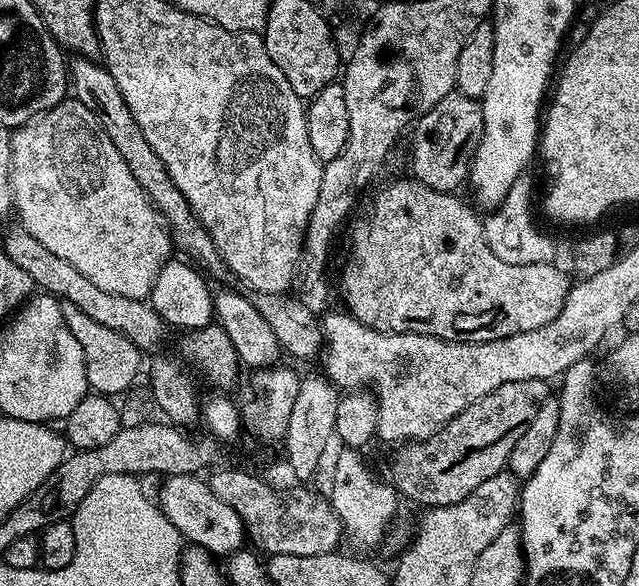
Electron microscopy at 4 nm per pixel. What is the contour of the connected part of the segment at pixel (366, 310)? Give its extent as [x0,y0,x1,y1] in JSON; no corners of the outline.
[339,176,573,341]

